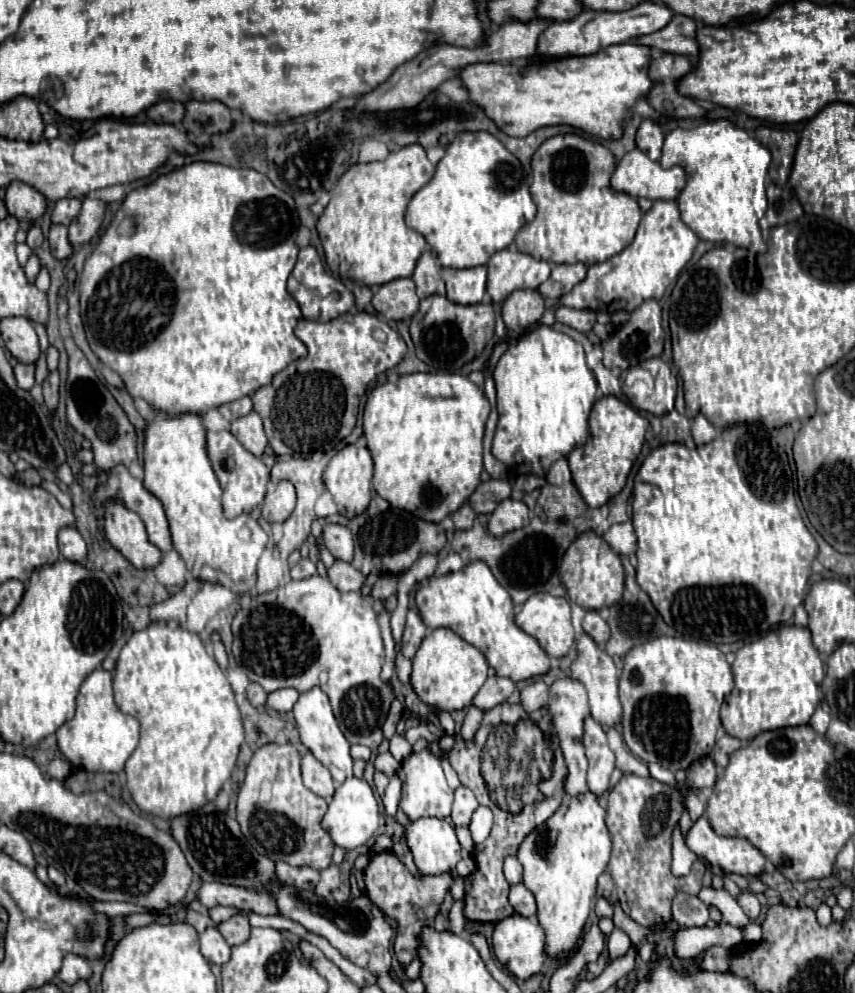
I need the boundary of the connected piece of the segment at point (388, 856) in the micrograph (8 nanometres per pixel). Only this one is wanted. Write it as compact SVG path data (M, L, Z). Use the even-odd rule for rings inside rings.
M382 851L376 853L366 871L364 871L364 881L366 881L366 895L380 907L380 911L394 919L398 923L398 935L394 941L394 953L396 959L402 967L406 967L420 949L420 935L422 929L434 923L436 913L440 911L440 905L448 893L448 889L452 887L452 883L456 881L456 877L452 873L442 873L442 875L412 875L398 859L394 853L390 851Z

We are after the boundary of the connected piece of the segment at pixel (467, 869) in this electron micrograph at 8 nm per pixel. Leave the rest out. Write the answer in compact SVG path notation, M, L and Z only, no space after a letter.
M464 853L464 857L460 859L460 863L456 865L454 873L456 873L456 875L460 875L460 877L466 877L466 875L470 875L474 869L476 869L476 865L474 865L472 855L470 855L470 853Z

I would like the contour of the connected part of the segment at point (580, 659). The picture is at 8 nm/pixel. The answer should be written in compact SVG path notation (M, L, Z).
M582 631L580 639L576 641L576 659L572 661L570 669L572 669L572 675L574 679L582 681L586 691L588 691L588 701L590 701L590 713L592 717L604 727L614 727L616 723L620 723L622 719L622 707L620 707L620 701L618 701L618 669L612 661L612 657L602 651L602 647Z

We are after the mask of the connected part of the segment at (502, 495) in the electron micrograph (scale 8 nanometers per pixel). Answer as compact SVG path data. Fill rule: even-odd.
M490 479L490 481L480 483L476 487L476 491L472 493L472 497L470 497L468 503L472 505L472 509L478 515L480 513L490 515L498 507L500 501L504 501L504 499L510 497L510 493L512 493L512 487L510 487L508 481L504 481L504 479Z

